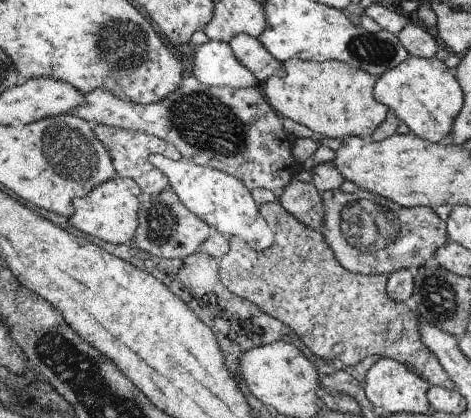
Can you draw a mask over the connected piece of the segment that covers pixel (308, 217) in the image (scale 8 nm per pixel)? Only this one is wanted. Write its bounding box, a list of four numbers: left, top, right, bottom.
[277,181,324,230]

